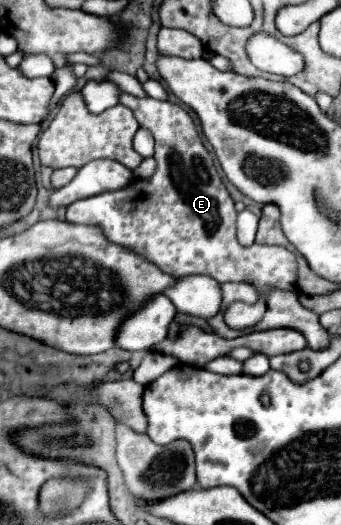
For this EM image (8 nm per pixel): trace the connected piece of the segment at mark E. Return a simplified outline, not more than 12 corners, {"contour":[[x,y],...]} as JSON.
{"contour":[[134,98],[156,172],[76,200],[174,278],[300,294],[288,248],[236,240],[234,202],[188,112]]}

